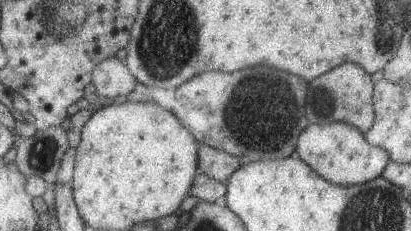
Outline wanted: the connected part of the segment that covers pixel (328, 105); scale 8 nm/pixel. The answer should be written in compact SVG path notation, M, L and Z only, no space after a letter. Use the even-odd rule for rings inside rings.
M342 64L314 78L308 88L306 100L306 115L309 123L329 124L333 121L346 122L356 126L362 133L366 133L375 122L374 106L372 105L375 84L372 76L362 70L362 66L356 64Z

